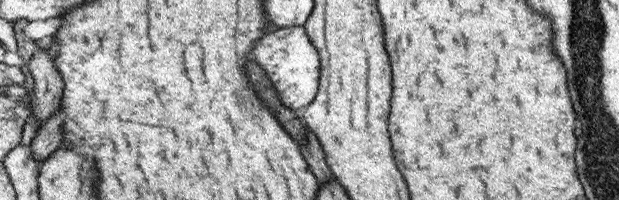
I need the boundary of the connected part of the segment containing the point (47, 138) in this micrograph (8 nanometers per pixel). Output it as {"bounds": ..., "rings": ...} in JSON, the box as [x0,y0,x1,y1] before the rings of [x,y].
{"bounds":[31,107,64,164],"rings":[[[58,107],[58,111],[52,113],[50,119],[39,128],[31,141],[32,155],[40,164],[50,157],[50,153],[54,153],[58,147],[61,147],[64,141],[60,112],[62,112],[62,107]]]}

